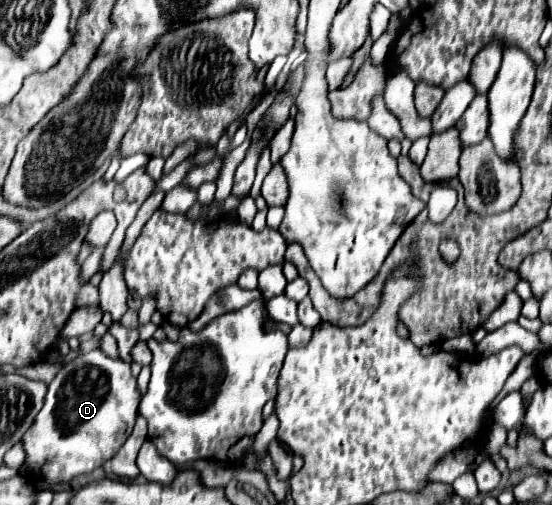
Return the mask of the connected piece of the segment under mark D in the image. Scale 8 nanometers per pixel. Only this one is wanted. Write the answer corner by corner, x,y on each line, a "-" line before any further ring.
92,350
78,358
82,366
96,366
96,368
62,368
52,384
48,386
48,394
44,400
42,410
36,414
32,426
26,430
22,444
26,450
26,466
32,472
40,472
48,482
70,482
72,476
92,472
100,468
106,460
110,460
126,438
132,434
136,416
138,416
138,402
140,394
136,390
136,378
130,374
130,364
122,360
108,358
102,350

